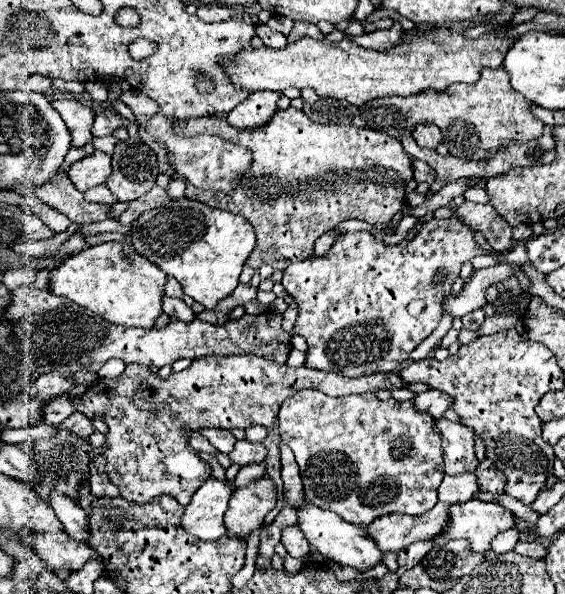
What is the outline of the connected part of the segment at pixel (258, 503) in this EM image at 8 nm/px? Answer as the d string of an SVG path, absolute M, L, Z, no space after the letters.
M263 475L253 483L235 489L235 499L229 501L225 513L225 527L237 537L247 537L253 529L263 525L265 515L277 503L277 487L271 477Z

